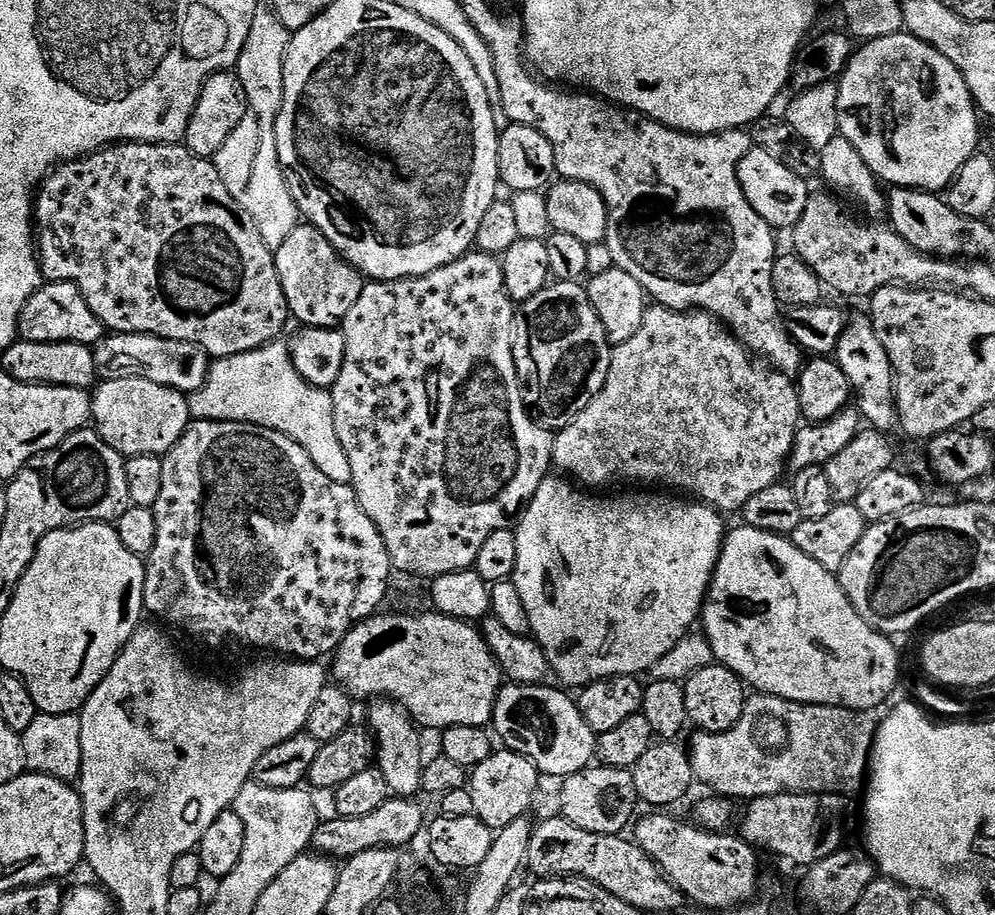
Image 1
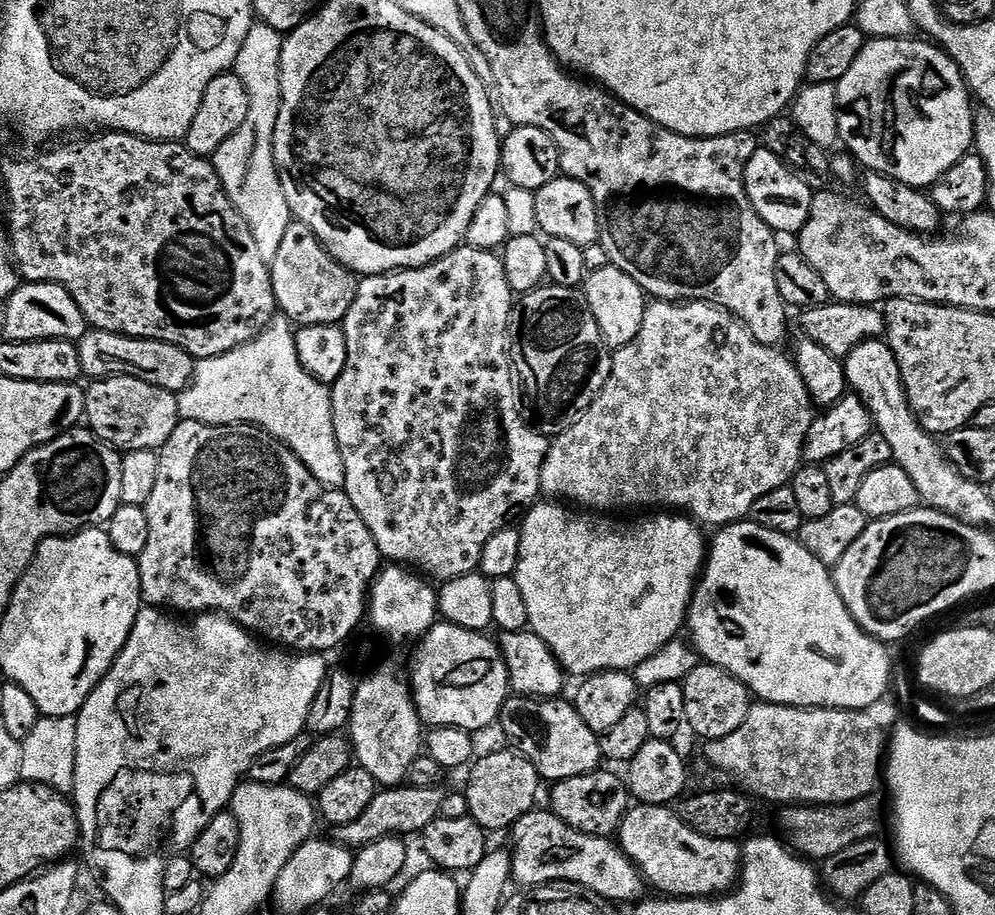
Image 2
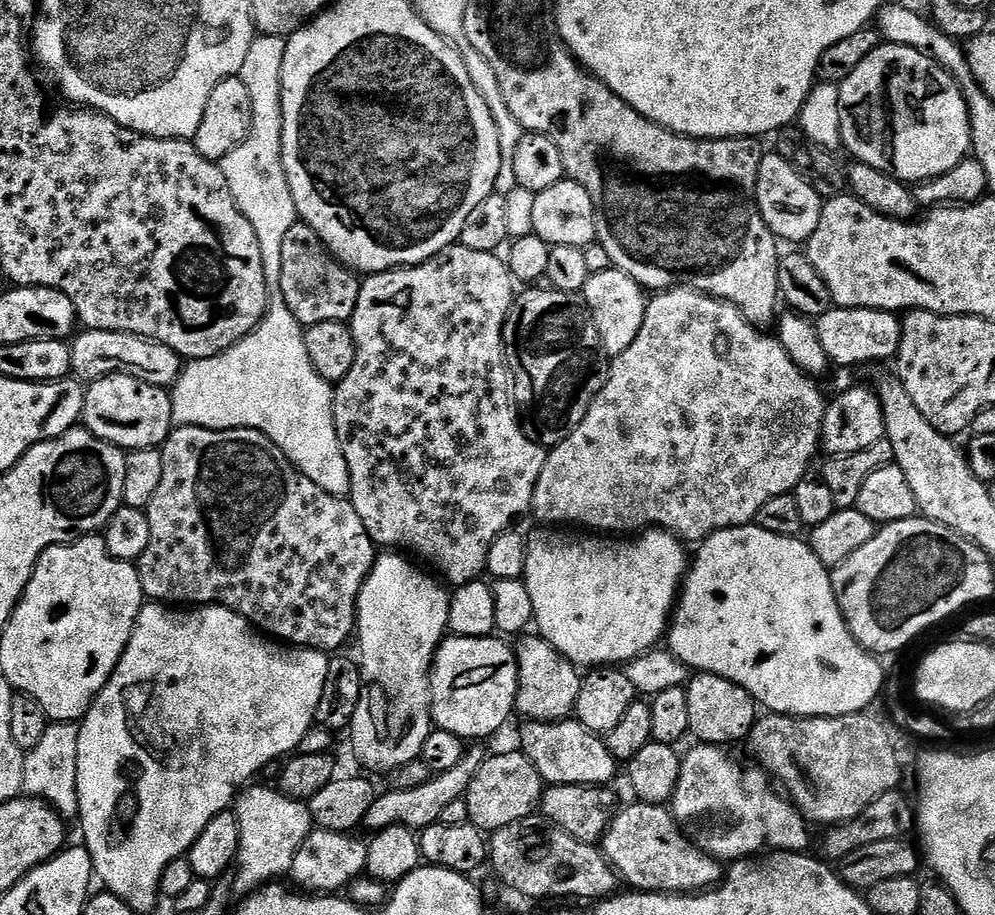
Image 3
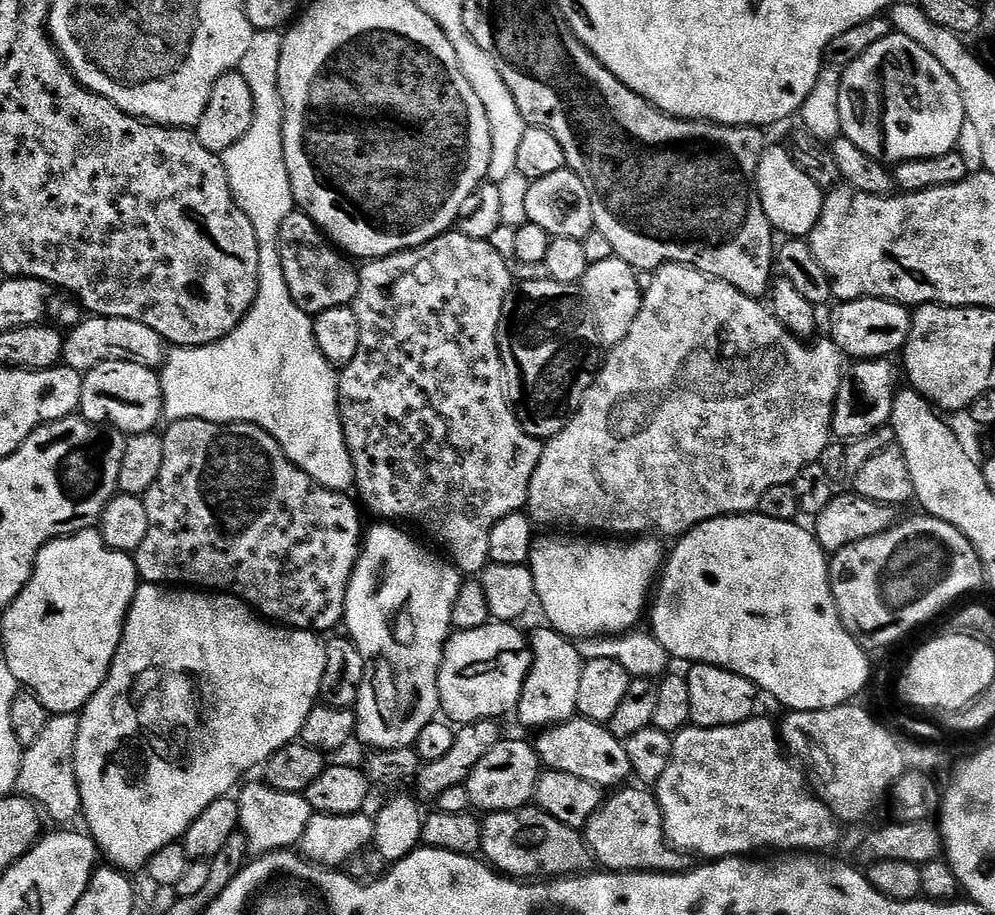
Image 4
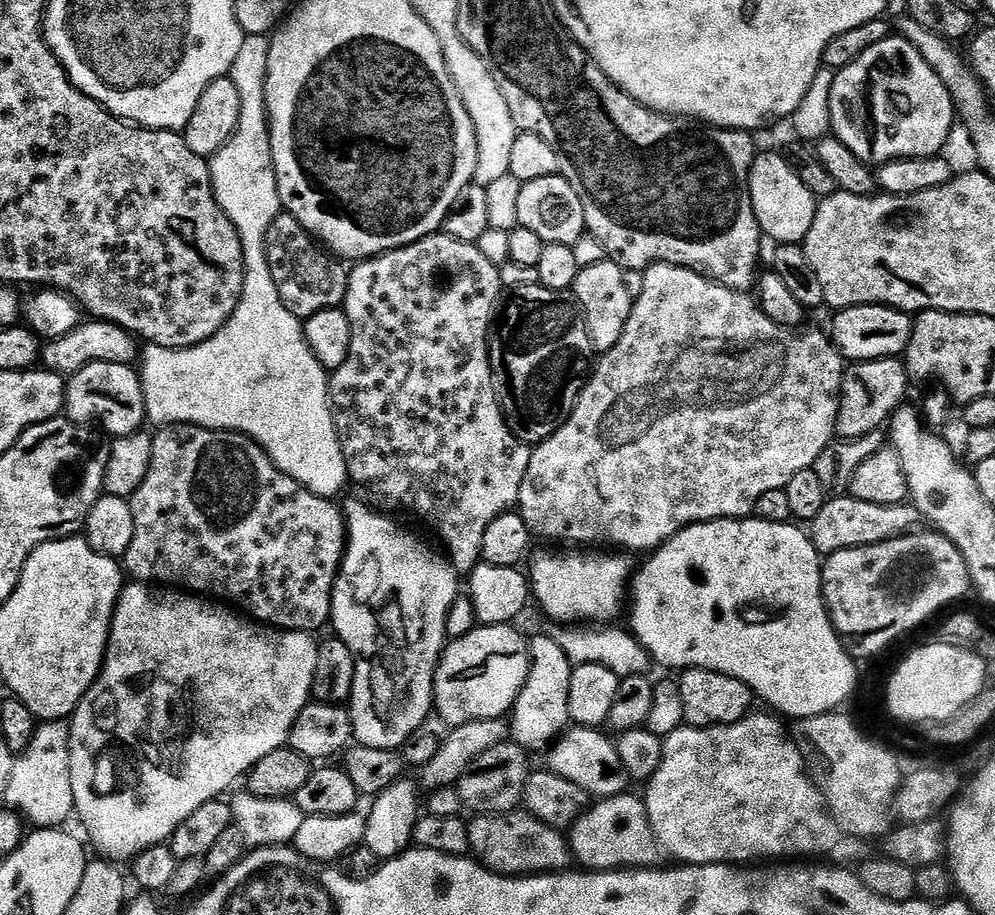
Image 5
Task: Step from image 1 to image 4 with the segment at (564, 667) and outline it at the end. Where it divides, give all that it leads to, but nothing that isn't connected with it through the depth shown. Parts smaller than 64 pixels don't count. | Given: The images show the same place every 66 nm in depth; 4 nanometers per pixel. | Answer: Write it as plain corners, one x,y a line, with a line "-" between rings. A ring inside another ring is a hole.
548,534
545,540
533,539
527,562
538,608
540,604
552,631
576,642
633,631
639,625
636,623
640,615
643,612
645,615
650,600
648,579
665,559
665,549
660,549
659,542
652,540
656,538
603,544
600,538
563,540
560,536
563,535

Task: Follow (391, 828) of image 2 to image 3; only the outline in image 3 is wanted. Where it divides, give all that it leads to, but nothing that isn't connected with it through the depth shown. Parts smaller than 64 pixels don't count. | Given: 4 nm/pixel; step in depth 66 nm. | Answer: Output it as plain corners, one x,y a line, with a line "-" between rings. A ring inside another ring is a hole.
469,751
463,755
459,762
450,766
445,772
433,775
431,779
422,782
417,788
398,788
393,787
392,792
384,792
375,797
370,806
370,810
366,810
366,818
363,822
365,829
383,830
391,824
402,824
406,828
419,830
437,823
442,814
442,810
455,800
463,797
464,791
470,786
470,778
474,778
474,774
478,770
482,756
481,753

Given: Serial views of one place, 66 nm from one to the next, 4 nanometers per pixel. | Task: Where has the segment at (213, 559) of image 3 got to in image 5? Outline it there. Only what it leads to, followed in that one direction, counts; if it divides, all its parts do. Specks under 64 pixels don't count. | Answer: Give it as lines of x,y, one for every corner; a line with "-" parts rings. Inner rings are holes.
170,424
161,427
157,432
160,433
155,433
155,435
152,436
152,461
150,462
150,470
146,474
142,486
138,486
138,490
130,497
132,513
134,514
134,542
130,542
126,554
122,558
122,564
126,569
127,575
136,582
159,582
164,586
183,586
193,593
207,594
209,597
219,598
224,602
231,602
237,609
247,613
251,619
258,620
261,624
271,624
273,628
287,628
289,632
306,632
312,634
317,631
315,628
320,628
323,624
325,627
332,618
332,592
336,589
336,578
340,574
340,566
343,564
346,555
346,517
342,511
341,505
339,503
336,505
337,501
335,499
327,496
319,496
311,492
308,488
303,488
297,480
290,478
284,473
284,471
264,453
264,449
261,448
256,441
251,440
251,438
244,435
243,432
222,432
219,428
203,428
201,424

